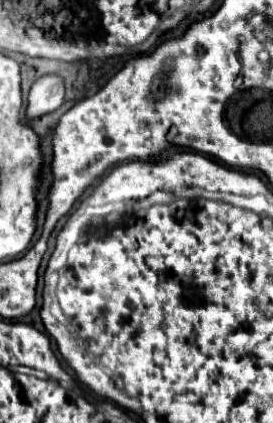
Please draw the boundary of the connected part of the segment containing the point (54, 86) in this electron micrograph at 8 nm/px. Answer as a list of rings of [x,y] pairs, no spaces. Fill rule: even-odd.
[[[43,75],[39,77],[31,91],[29,91],[29,105],[27,105],[27,115],[29,117],[41,117],[45,113],[55,111],[61,107],[65,99],[65,85],[57,75]]]

